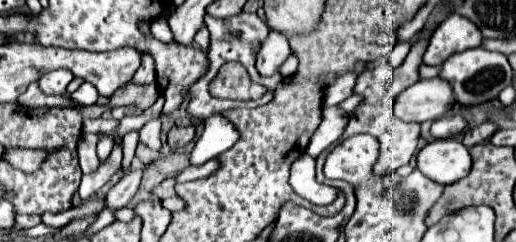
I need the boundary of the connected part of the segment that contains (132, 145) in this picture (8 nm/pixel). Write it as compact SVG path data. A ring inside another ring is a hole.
M131 130L129 134L123 136L123 154L125 154L125 156L123 156L123 170L129 166L133 154L135 154L137 144L139 144L139 132L137 132L137 130Z

